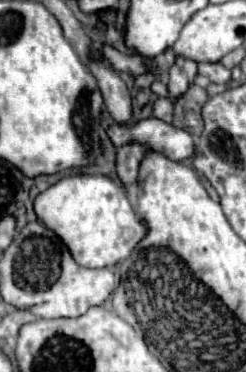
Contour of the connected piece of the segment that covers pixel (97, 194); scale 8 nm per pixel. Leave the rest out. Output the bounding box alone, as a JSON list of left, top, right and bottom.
[34,174,148,268]

